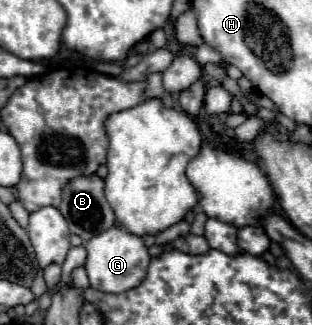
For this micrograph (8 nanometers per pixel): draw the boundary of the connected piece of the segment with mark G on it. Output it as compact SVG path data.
M112 226L110 230L96 234L84 244L84 248L88 250L86 272L88 272L92 288L118 294L118 292L126 292L138 286L142 278L146 276L146 268L150 264L150 252L144 244L144 238L130 234L124 226Z

